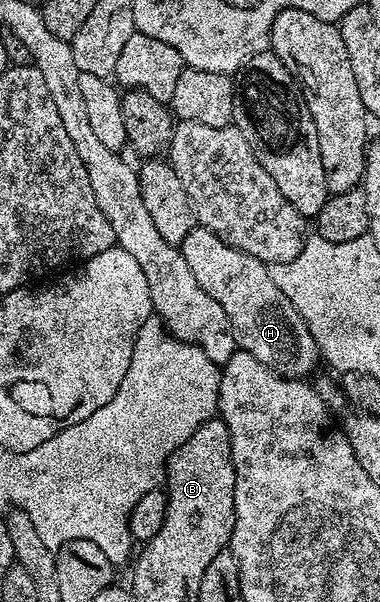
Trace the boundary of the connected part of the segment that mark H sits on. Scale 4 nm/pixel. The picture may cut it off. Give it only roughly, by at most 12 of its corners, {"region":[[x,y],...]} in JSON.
{"region":[[190,230],[182,251],[237,345],[279,376],[320,351],[269,265]]}

